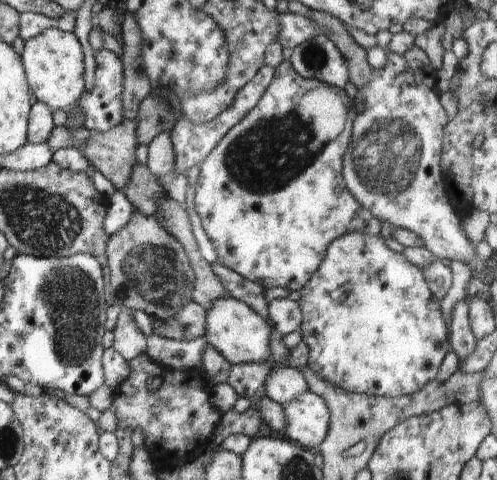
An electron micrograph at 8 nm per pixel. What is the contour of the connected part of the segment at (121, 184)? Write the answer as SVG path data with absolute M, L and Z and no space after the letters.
M137 120L122 121L120 124L113 126L109 131L87 131L84 126L70 133L70 147L77 148L83 156L87 158L88 165L99 170L104 178L110 182L119 191L122 190L129 181L131 170L136 164L135 152L138 148L136 134Z

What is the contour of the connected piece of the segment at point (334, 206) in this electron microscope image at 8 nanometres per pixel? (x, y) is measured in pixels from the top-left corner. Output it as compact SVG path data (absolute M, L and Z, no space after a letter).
M283 60L276 68L275 75L269 88L264 91L258 104L236 126L233 126L212 149L212 152L201 162L198 180L195 188L195 210L200 216L202 228L206 231L208 238L213 242L217 252L217 263L225 266L244 278L261 284L265 289L270 287L282 287L292 290L300 290L308 284L310 277L318 270L324 260L330 243L348 233L361 232L369 235L378 235L381 232L381 221L372 216L346 188L342 176L343 156L350 144L351 130L355 111L353 102L345 91L337 87L330 87L326 83L320 83L316 79L302 78L292 66L289 60Z

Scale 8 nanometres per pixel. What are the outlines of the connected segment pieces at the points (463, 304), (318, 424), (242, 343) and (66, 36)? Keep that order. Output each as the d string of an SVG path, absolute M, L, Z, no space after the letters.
M465 299L459 300L452 309L449 328L449 344L460 362L475 349L476 339L469 321L469 306Z
M306 389L298 398L283 406L285 438L308 450L316 451L329 429L330 413L321 396Z
M230 295L217 298L207 310L205 319L206 340L230 364L269 362L272 328L270 328L268 320L258 316L258 313L244 304L244 301L239 301Z
M47 28L44 32L24 41L21 61L32 98L43 102L54 112L72 108L85 90L83 50L74 33Z

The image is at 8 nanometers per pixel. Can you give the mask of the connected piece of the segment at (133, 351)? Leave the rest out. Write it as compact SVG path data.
M122 306L116 324L112 330L112 347L117 350L127 361L139 354L146 353L147 339L135 323L131 311Z

